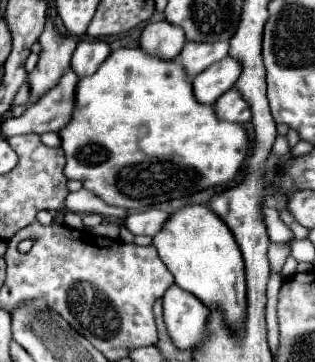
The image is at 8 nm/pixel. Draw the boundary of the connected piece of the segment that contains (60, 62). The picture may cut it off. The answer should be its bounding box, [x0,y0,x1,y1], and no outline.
[27,23,77,101]

